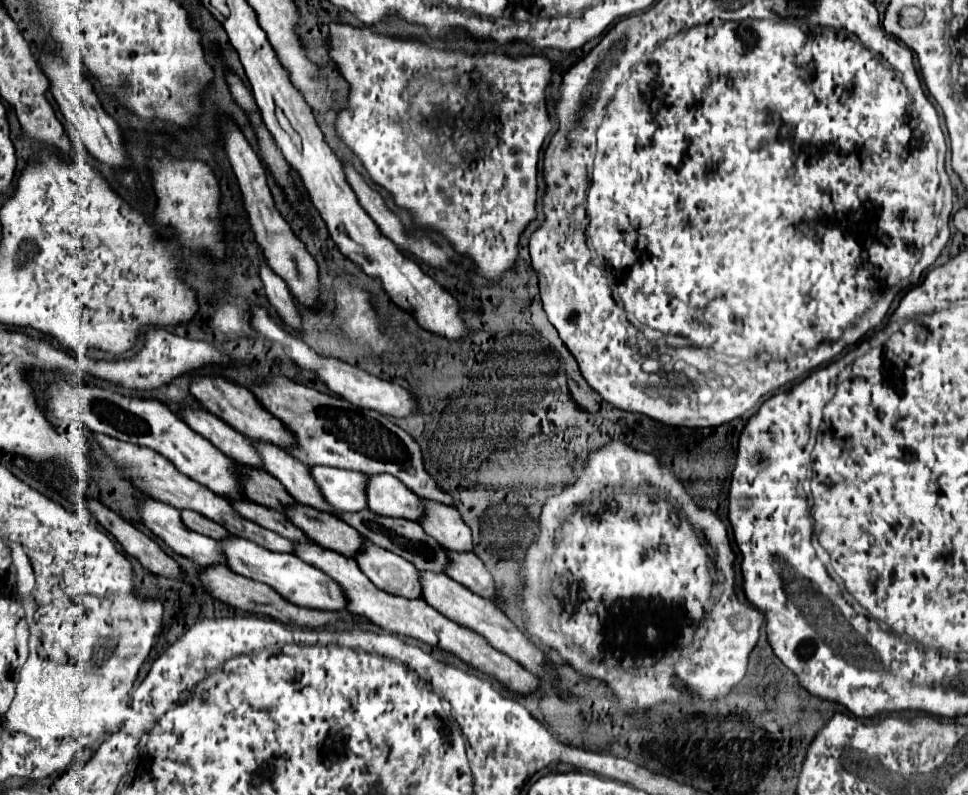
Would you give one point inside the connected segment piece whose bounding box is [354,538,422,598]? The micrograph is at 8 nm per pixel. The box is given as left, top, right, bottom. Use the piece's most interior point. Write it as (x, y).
(391, 573)

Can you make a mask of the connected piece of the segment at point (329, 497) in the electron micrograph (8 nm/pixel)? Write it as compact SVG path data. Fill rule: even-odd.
M312 466L310 474L322 498L338 512L358 512L366 508L366 474L330 466Z

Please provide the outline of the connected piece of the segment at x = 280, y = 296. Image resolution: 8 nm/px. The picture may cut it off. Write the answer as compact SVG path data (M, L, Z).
M260 252L260 278L264 282L264 290L266 290L270 304L276 308L276 312L282 316L282 320L292 328L300 328L300 314L298 314L296 306L292 304L290 290L288 290L286 282L270 270L262 252Z

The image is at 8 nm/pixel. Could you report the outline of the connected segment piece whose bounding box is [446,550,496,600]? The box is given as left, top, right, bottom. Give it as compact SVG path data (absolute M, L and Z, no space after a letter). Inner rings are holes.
M448 552L448 566L446 566L446 574L450 578L454 578L456 582L464 584L468 590L488 598L488 600L496 600L496 592L494 592L494 584L492 584L492 576L488 574L488 570L484 568L482 560L472 554L472 552Z

